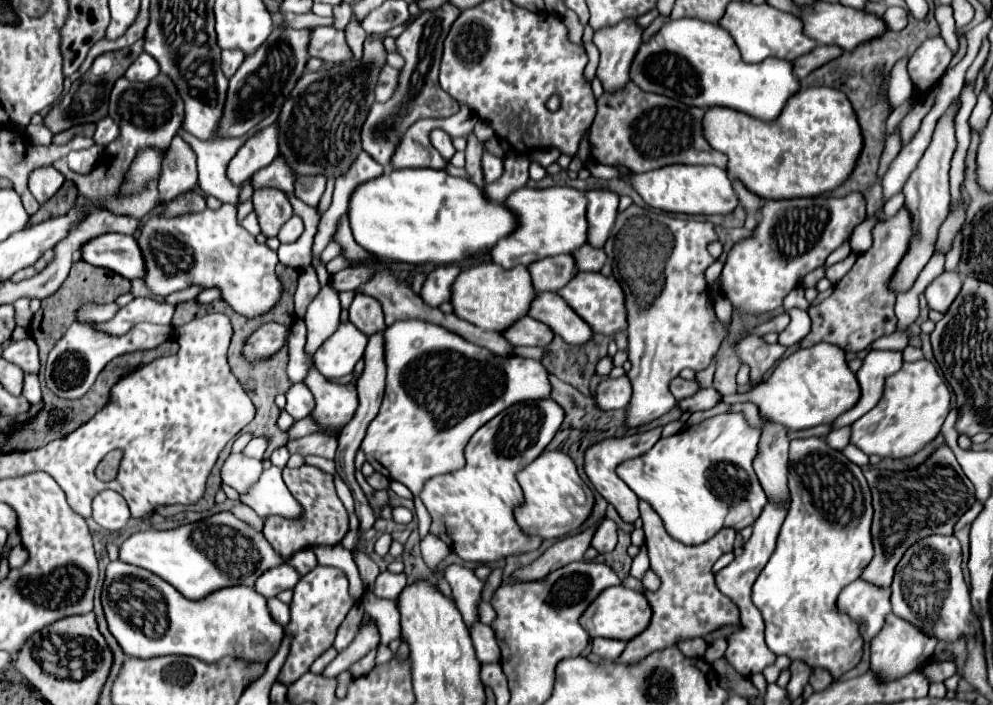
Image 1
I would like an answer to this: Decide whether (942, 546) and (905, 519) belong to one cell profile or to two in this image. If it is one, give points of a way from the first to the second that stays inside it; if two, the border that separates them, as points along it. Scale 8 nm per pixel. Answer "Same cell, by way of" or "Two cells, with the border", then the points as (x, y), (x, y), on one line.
Two cells, with the border (891, 588), (896, 567), (904, 553), (910, 548), (910, 545), (913, 545), (918, 539), (935, 534), (947, 536), (953, 534)

